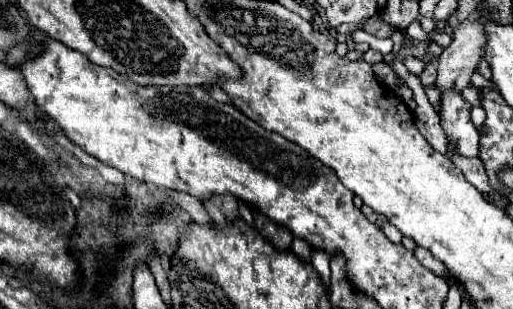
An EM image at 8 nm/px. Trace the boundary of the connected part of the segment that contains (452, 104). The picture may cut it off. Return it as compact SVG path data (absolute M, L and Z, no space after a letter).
M446 91L440 107L440 125L448 139L448 151L462 157L478 157L478 129L470 121L472 105L460 97L460 91Z

